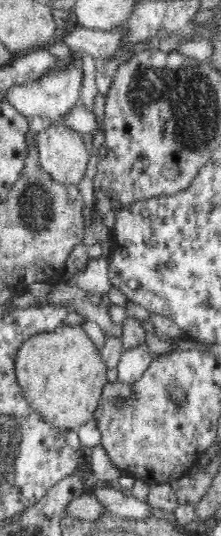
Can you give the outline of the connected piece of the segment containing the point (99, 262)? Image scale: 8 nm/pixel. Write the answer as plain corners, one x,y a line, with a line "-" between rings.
104,256
94,260
88,259
86,269
80,271
71,277
65,277
64,281
69,281
71,286
77,286
88,294
106,294
110,288
108,276
109,264

